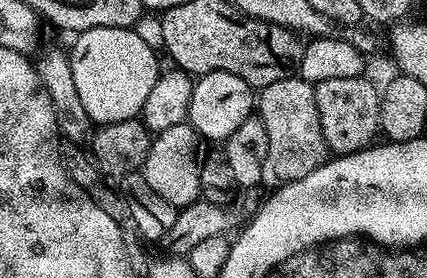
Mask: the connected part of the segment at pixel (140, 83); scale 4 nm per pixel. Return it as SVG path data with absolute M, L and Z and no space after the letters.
M94 27L75 38L76 46L70 49L75 90L78 91L86 115L97 126L131 121L139 118L144 111L144 104L159 79L160 73L157 63L157 50L146 47L142 39L138 39L135 28L119 29L118 27Z

